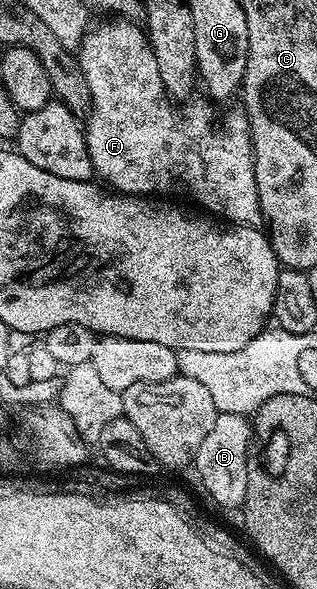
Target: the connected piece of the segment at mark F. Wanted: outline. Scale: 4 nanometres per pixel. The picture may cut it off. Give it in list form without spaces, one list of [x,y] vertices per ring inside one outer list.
[[[113,16],[108,20],[110,22],[101,22],[98,26],[97,23],[90,25],[75,54],[89,89],[89,123],[86,121],[83,129],[94,175],[119,194],[165,196],[169,186],[174,186],[177,190],[186,190],[202,206],[198,206],[202,211],[218,219],[242,226],[260,223],[261,205],[253,171],[253,137],[245,113],[240,109],[231,111],[222,120],[220,130],[213,123],[214,107],[208,101],[189,100],[180,110],[177,107],[180,105],[174,104],[161,86],[159,64],[148,34],[128,17]]]

